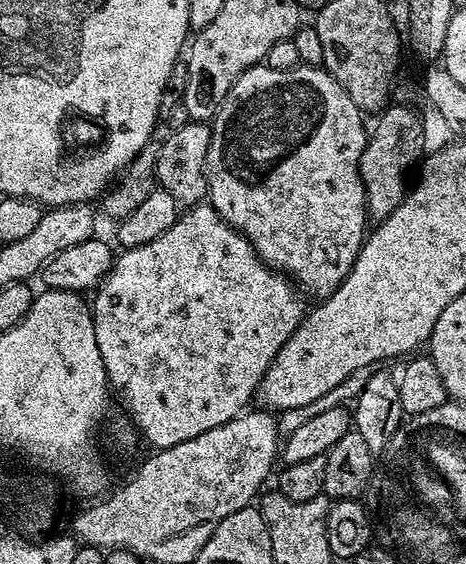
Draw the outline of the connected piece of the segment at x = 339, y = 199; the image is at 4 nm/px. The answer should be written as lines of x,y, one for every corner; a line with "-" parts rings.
261,63
253,68
245,69
239,75
237,82
233,82
229,94
225,94
221,106
210,121
207,195
211,207
217,210
219,219
226,222
230,228
237,229
246,240
251,242
251,245
255,247
255,253
267,267
286,274
297,285
300,293
308,297
316,296
314,299
319,302
326,300
339,289
341,282
349,274
363,245
365,233
368,231
367,195
363,189
363,175
359,172
359,159
365,150
369,135
368,125
363,125
363,116
364,113
353,102
353,98
349,98
349,94
345,94
343,87
322,67
300,64
299,67
289,70
273,70
268,68
266,63

